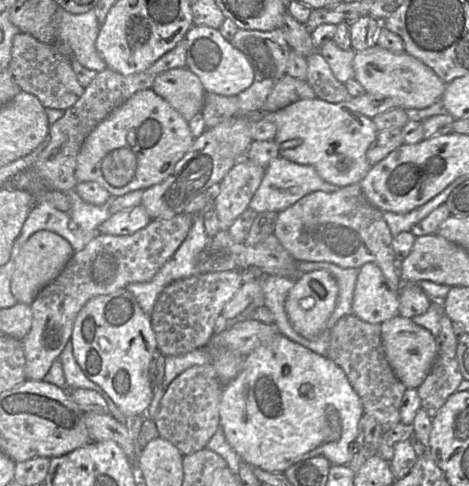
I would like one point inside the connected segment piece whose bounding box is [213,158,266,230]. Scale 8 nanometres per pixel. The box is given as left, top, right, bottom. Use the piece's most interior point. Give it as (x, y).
(236, 189)

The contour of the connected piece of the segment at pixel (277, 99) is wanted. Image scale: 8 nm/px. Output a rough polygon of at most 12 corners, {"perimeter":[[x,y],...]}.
{"perimeter":[[286,73],[272,88],[262,111],[276,111],[315,97],[306,80]]}

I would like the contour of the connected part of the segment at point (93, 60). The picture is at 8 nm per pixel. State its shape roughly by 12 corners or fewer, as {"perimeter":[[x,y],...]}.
{"perimeter":[[58,5],[57,40],[96,72],[107,68],[95,47],[95,7],[72,14]]}

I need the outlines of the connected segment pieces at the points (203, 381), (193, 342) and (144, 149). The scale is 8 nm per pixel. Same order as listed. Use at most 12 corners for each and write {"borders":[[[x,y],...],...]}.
{"borders":[[[213,363],[195,365],[166,389],[155,424],[183,455],[220,427]],[[241,270],[167,285],[150,315],[158,352],[204,347]],[[151,88],[87,136],[77,182],[165,180],[195,137]]]}

